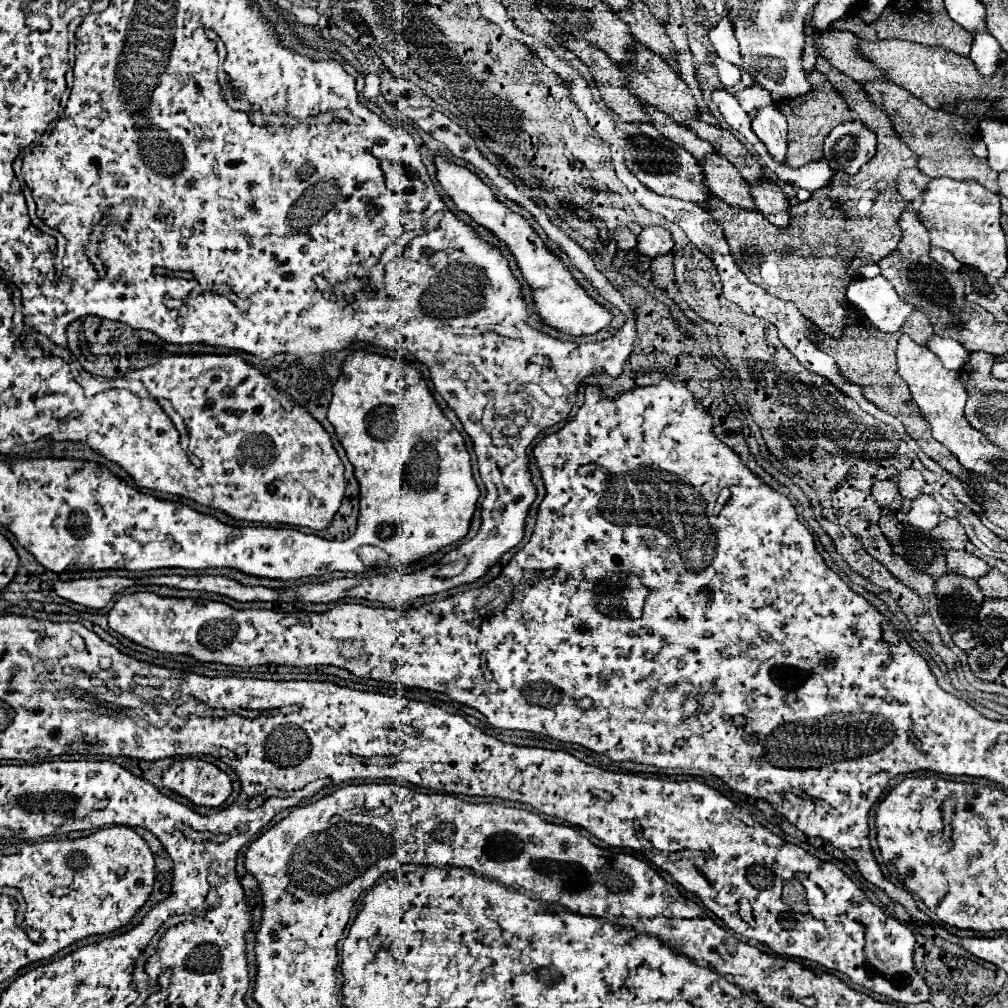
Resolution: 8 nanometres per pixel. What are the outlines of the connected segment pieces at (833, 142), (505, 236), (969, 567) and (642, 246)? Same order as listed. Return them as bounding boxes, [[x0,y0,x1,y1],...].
[[824,120,876,174],[436,156,612,336],[946,550,990,580],[636,226,672,258]]

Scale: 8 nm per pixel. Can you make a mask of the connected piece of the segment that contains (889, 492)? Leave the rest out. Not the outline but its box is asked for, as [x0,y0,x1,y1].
[872,480,902,510]

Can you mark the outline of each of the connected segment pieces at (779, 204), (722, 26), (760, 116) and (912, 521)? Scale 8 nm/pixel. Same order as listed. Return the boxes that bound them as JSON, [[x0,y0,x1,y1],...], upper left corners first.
[[750,180,788,226],[708,18,740,66],[752,104,788,162],[906,496,940,530]]

